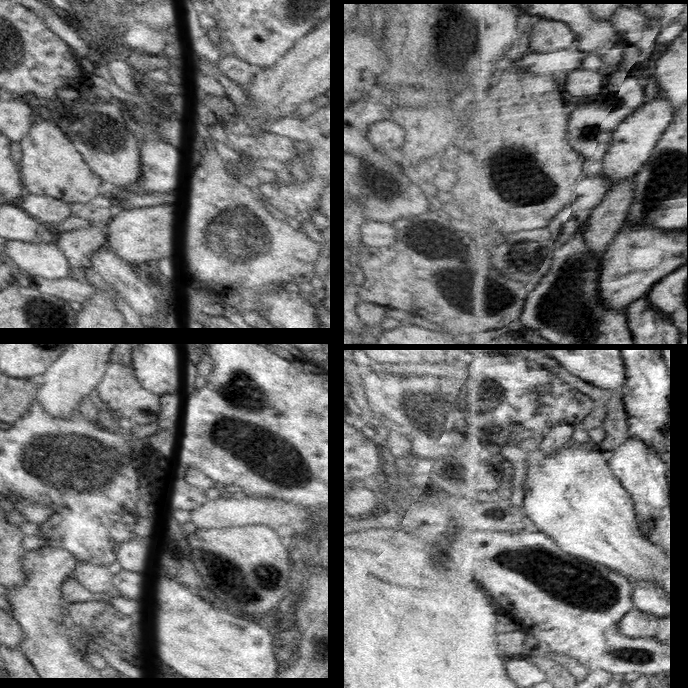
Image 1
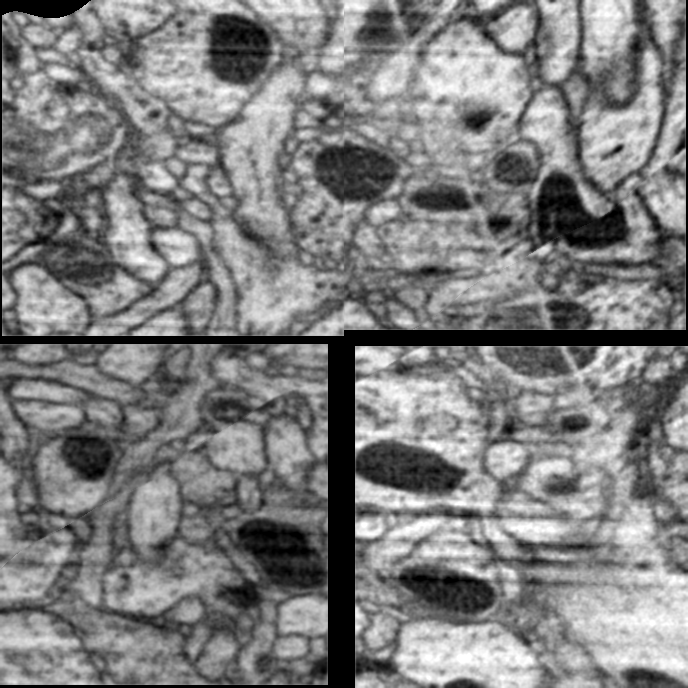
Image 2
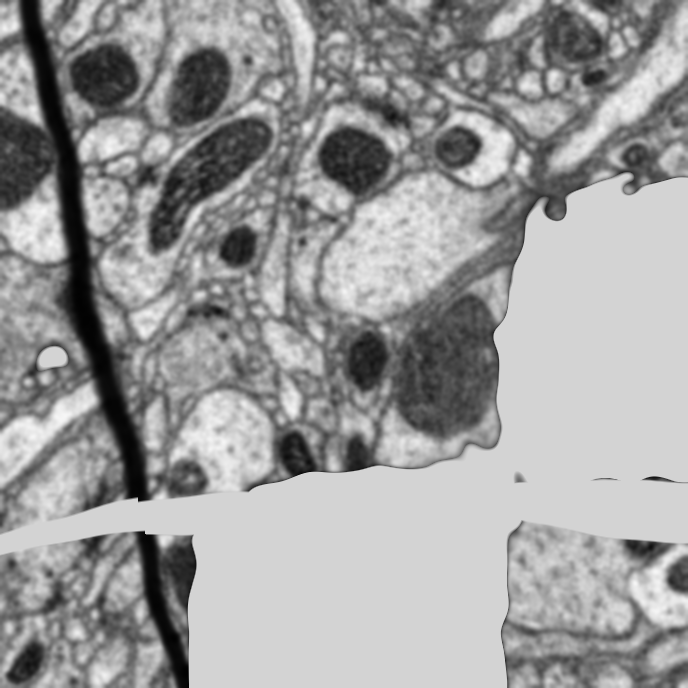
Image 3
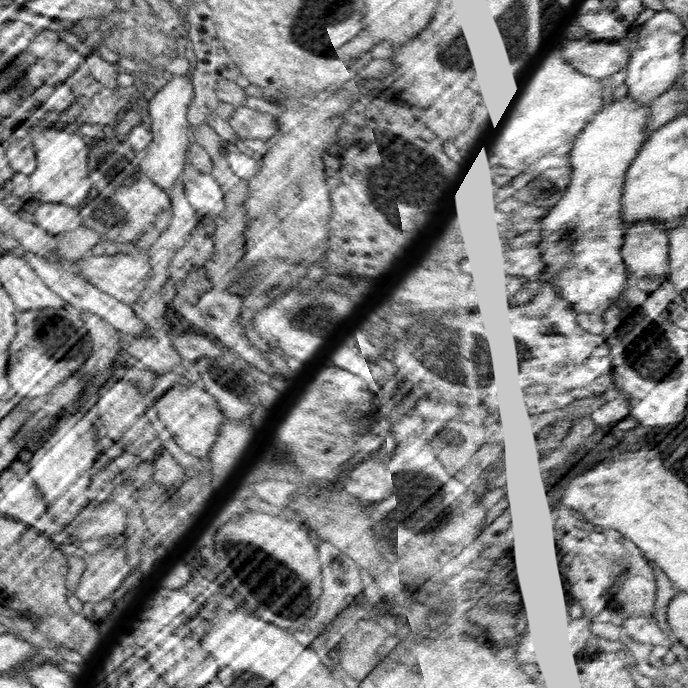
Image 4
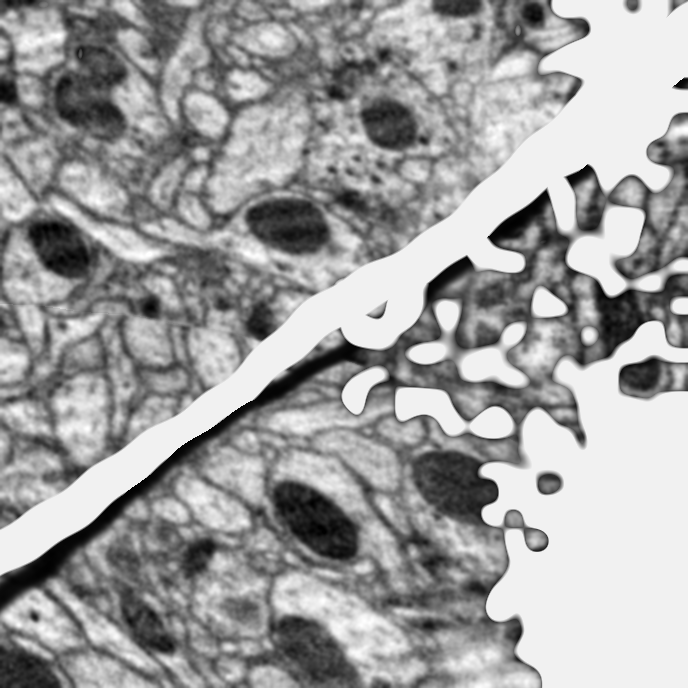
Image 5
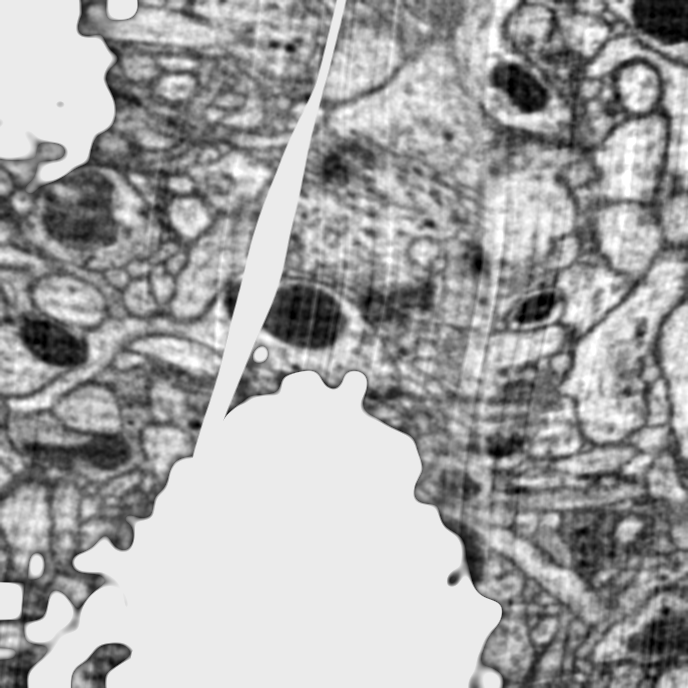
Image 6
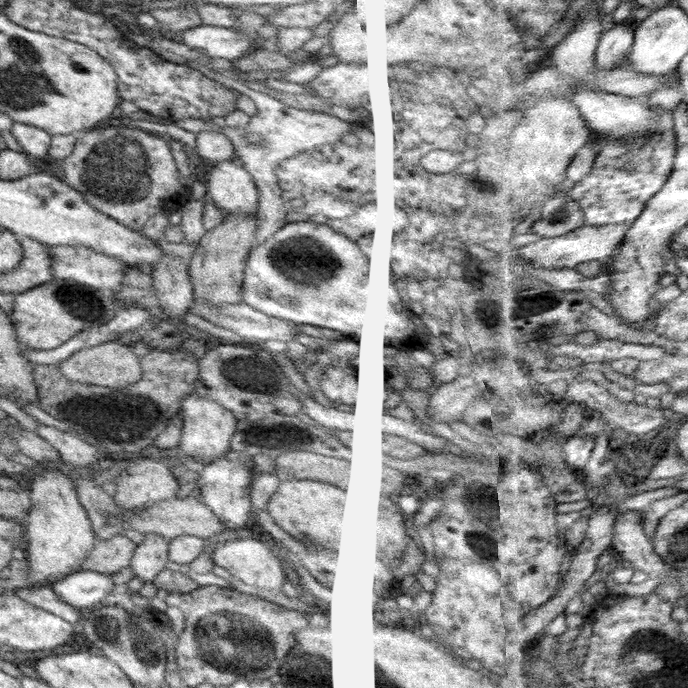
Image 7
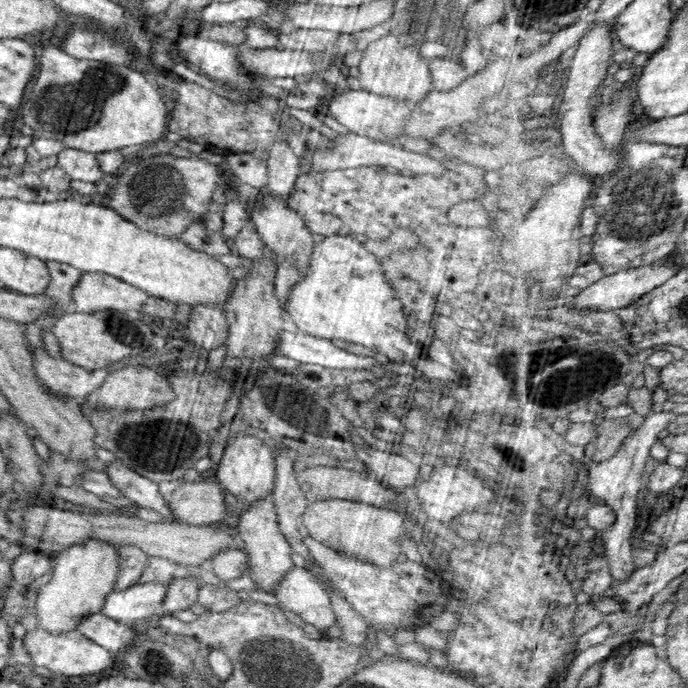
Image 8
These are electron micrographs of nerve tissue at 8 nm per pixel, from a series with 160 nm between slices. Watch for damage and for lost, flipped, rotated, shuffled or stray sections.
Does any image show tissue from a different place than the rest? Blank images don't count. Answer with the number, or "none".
3

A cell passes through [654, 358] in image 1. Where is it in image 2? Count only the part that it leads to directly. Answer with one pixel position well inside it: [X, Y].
[668, 194]

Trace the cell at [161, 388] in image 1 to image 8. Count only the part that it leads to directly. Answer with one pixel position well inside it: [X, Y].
[247, 471]

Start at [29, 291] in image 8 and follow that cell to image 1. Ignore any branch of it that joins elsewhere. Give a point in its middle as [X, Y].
[44, 260]

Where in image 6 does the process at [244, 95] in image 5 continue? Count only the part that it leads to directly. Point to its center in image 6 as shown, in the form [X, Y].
[250, 176]

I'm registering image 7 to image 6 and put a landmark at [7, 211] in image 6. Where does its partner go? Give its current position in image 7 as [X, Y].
[35, 172]

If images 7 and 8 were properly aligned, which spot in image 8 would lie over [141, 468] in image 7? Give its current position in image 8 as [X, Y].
[178, 492]

